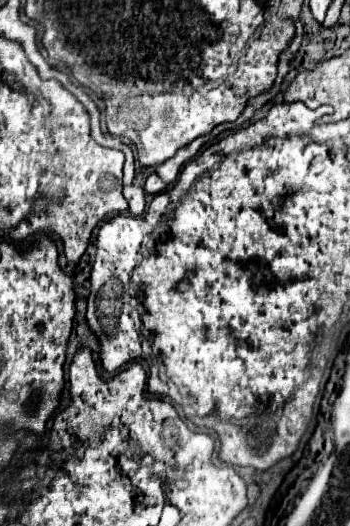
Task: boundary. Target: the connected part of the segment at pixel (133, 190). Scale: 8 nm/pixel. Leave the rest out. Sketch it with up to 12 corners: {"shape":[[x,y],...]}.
{"shape":[[131,185],[123,187],[123,195],[133,215],[145,209],[145,191]]}

